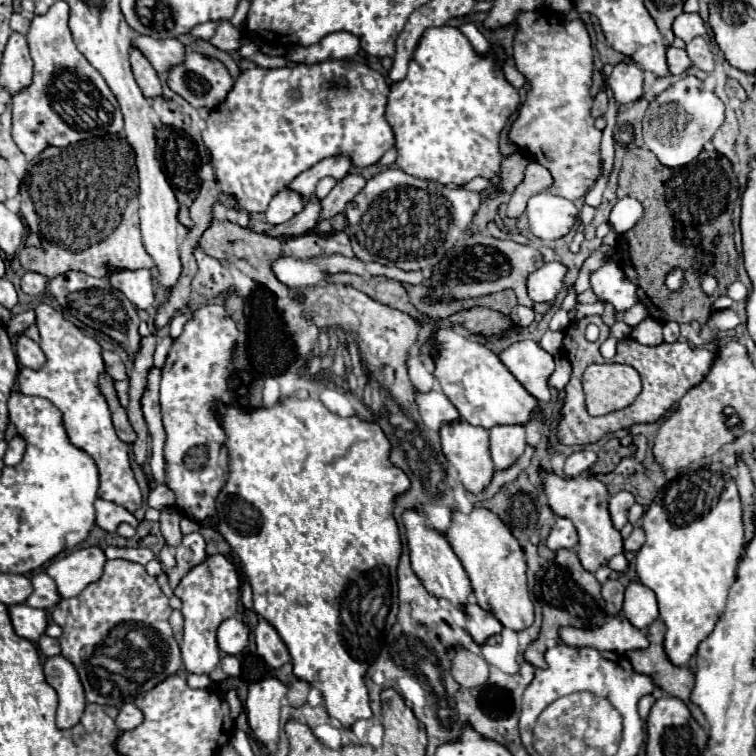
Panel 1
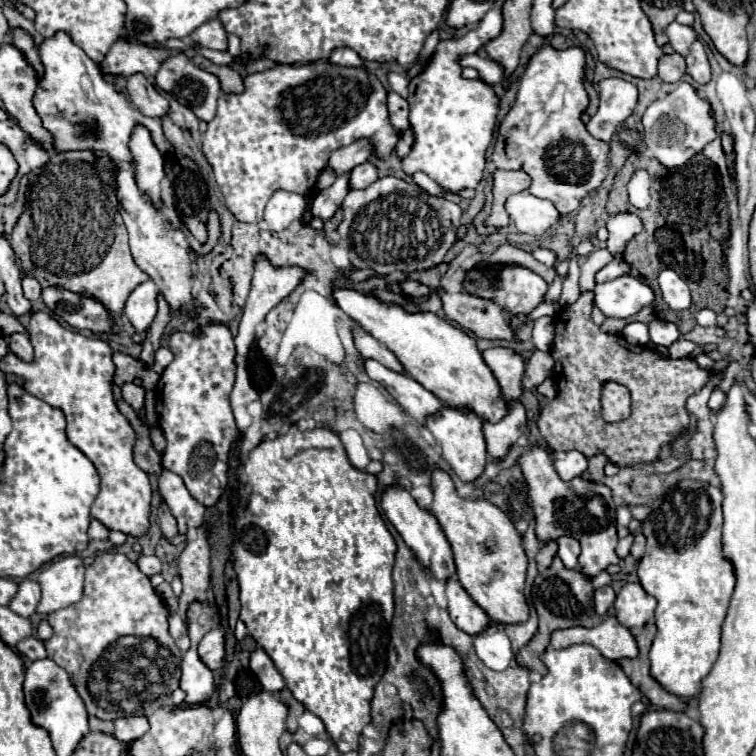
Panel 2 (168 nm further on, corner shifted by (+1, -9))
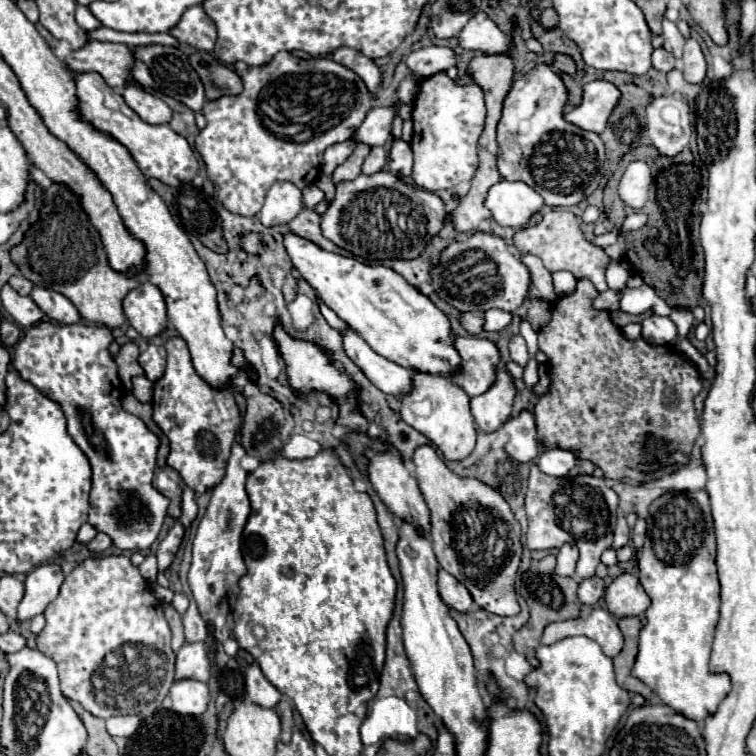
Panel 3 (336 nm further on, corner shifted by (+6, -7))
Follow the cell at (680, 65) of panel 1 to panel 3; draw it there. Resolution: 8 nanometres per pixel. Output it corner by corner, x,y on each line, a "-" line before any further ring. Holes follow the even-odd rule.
655,49
653,51
653,67
667,73
667,71
675,69
675,57
671,53
667,53
665,49

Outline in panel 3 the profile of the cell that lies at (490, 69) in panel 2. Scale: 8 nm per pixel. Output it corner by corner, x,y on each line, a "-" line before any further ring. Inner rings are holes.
429,45
429,47
421,47
413,53
409,53
405,63
411,71
409,77
419,79
419,77
431,77
443,69
449,69
451,65
457,65
459,59
461,59
461,55
449,47

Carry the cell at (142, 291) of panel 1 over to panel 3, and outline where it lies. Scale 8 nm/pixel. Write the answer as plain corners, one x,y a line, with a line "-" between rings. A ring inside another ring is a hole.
143,281
139,287
131,289
123,299
123,311
131,327
143,337
159,335
167,325
167,307
161,291

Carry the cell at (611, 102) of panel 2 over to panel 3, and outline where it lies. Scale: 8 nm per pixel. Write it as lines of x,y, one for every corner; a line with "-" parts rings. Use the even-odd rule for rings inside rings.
603,79
591,81
583,85
583,103
567,113
565,119
585,131
599,135
605,131
607,119
615,109
615,103
619,103
619,95
621,91
613,83

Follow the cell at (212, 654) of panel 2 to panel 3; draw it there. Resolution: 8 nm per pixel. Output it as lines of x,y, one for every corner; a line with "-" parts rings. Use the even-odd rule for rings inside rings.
203,641
185,643
179,649
177,665
175,665
175,679
197,679
197,681
207,683
209,659
207,659
207,649

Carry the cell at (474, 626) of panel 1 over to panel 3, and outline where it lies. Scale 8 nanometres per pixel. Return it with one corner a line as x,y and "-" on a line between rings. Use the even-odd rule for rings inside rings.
443,569
439,571
439,595
455,611
469,611
473,605
473,597
467,587

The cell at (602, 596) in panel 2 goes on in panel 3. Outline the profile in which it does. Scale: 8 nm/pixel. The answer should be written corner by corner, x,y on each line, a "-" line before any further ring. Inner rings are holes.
589,577
589,579
583,579
579,583
579,589
577,589
577,595
579,595
579,601
585,603
585,605
595,605
605,593
605,583
603,579
599,577

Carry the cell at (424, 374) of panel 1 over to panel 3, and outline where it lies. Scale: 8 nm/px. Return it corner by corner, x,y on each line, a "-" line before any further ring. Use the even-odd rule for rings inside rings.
319,301
319,309
321,309
323,317
327,319
327,323
329,323
333,329
337,329
339,333
347,331
347,323
345,323
343,319
339,319
339,317
337,317
337,315
335,315
335,313
333,313
333,311
331,311
331,309
325,305
325,303
321,303
321,301

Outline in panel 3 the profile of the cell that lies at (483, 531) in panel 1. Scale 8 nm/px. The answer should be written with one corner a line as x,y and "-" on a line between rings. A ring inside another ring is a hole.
429,445
417,447
413,463
419,489
431,509
431,539
439,565
469,589
481,609
501,617
517,615
515,577
521,563
521,529
507,501
497,489
473,477
457,477

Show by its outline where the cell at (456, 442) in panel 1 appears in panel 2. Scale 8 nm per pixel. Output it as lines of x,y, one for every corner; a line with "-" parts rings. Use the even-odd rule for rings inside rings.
444,405
438,413
426,417
426,429
434,435
442,457
450,463
450,467
462,481
474,481
480,477
486,467
486,443
482,435
482,419
474,411
452,409

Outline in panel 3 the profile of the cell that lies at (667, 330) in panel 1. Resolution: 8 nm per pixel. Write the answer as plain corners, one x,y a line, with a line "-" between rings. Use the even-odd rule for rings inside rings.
651,315
643,323
643,339
651,345
673,345
677,341
675,323
669,317

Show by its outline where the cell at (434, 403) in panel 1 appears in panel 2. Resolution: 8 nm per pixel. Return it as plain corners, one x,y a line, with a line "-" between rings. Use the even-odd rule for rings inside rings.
364,359
366,373
372,381
378,381
398,405
402,405
418,423
424,423
426,415
432,415
442,409
442,401
418,381
404,373
396,373
374,359

